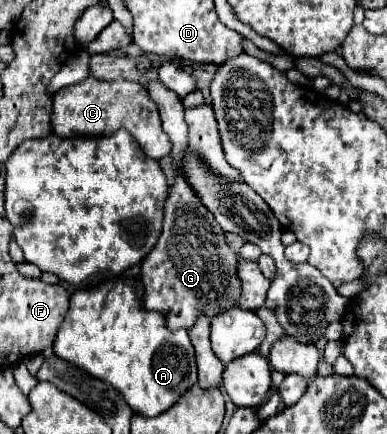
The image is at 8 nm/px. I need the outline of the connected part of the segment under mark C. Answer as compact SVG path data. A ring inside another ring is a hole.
M83 79L71 87L65 87L53 97L53 131L59 137L101 137L113 135L119 129L127 129L147 157L163 159L171 153L171 141L161 127L157 105L153 105L147 89L141 83L131 81L89 81Z

